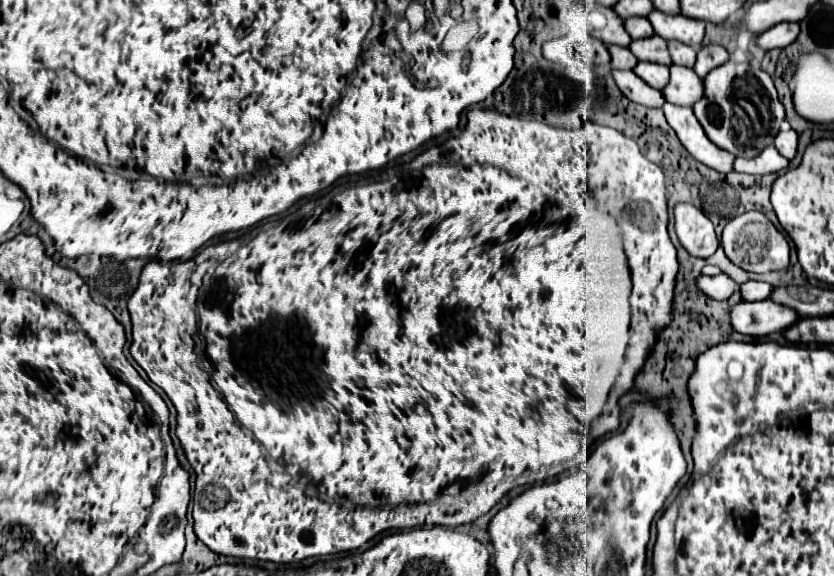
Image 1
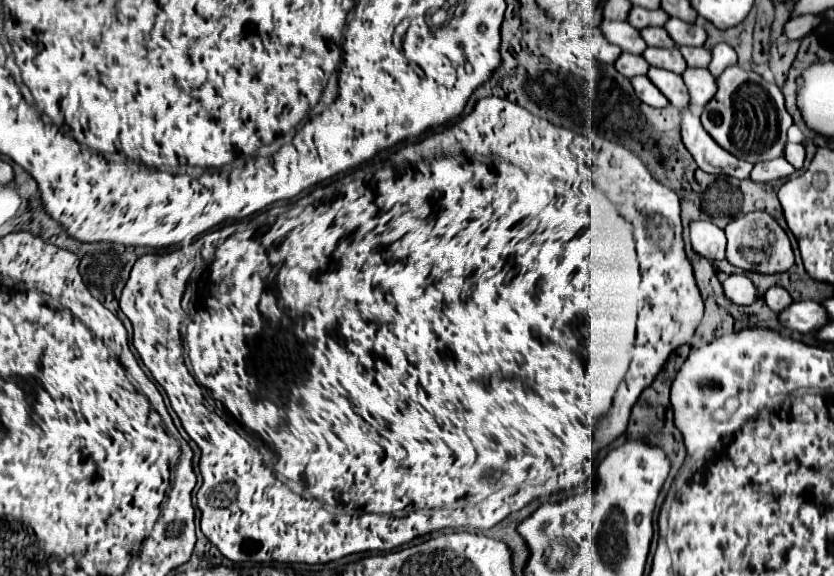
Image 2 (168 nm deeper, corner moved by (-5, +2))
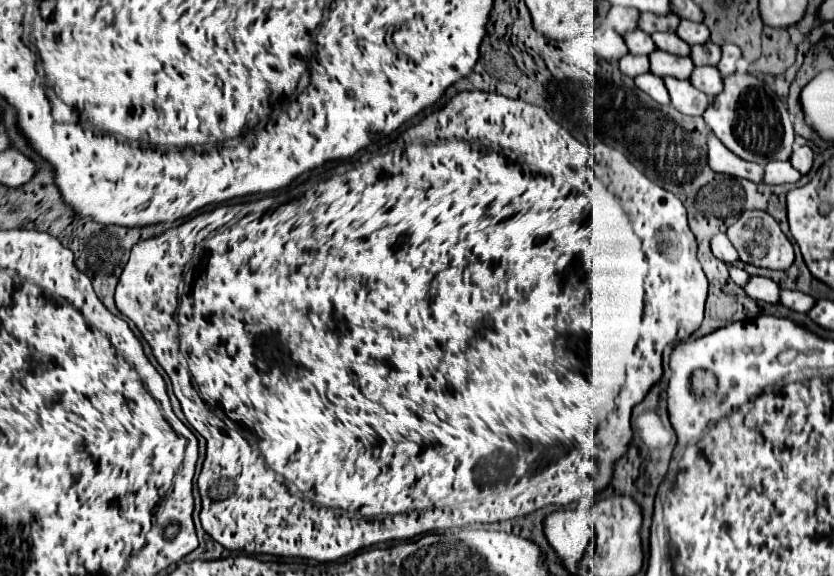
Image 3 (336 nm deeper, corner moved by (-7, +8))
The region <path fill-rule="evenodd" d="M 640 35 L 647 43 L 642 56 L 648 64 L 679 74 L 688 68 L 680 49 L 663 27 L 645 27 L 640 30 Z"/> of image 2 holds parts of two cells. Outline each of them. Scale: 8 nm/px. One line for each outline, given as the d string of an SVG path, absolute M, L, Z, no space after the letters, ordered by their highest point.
M645 27L645 29L640 30L640 35L650 47L672 48L675 46L673 39L668 36L663 27Z
M646 46L642 56L651 66L660 67L674 73L682 74L688 68L678 46L672 48Z

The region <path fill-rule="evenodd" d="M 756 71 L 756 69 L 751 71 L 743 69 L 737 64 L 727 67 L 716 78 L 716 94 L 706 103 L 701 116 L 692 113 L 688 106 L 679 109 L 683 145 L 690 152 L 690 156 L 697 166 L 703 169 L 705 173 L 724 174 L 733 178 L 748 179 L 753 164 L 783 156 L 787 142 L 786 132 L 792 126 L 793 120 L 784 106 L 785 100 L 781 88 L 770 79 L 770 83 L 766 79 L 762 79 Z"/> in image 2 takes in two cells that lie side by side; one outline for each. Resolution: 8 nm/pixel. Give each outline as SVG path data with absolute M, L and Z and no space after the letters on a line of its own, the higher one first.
M737 64L727 67L716 78L717 91L701 114L704 130L728 153L748 163L761 163L783 156L786 132L793 124L784 106L781 88L762 79L756 69L746 70Z
M688 108L679 109L681 138L683 145L700 169L714 175L724 174L738 179L750 178L753 163L737 159L722 149L710 134L704 130L701 116Z

